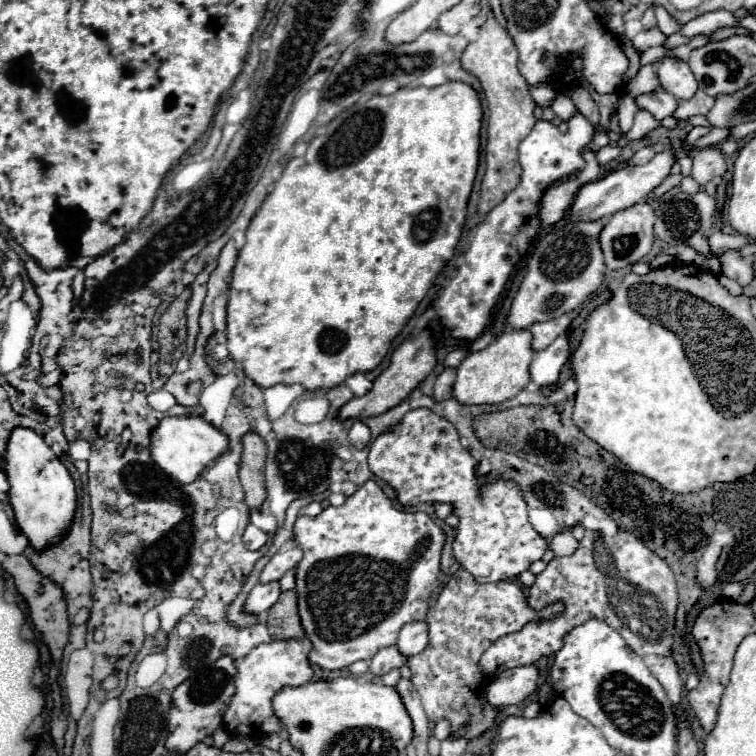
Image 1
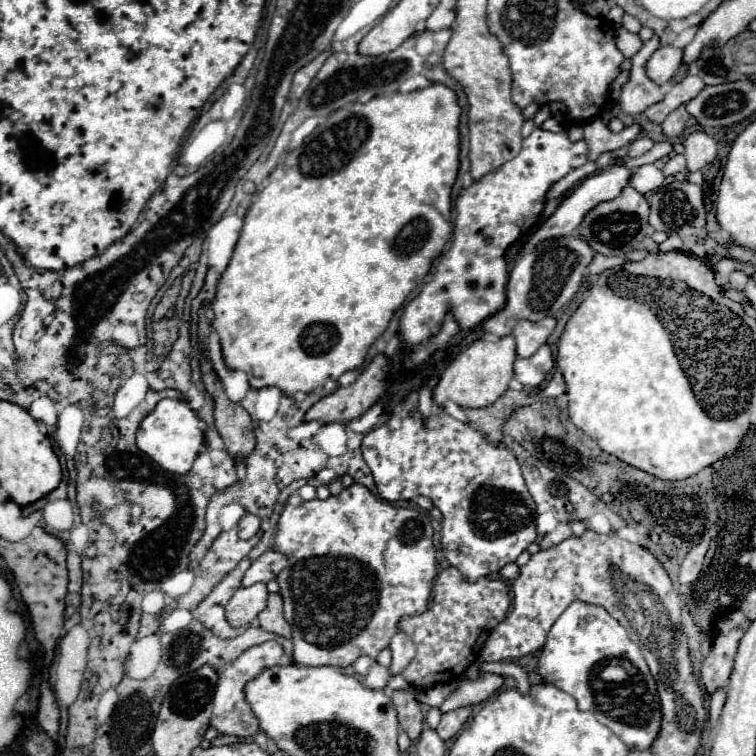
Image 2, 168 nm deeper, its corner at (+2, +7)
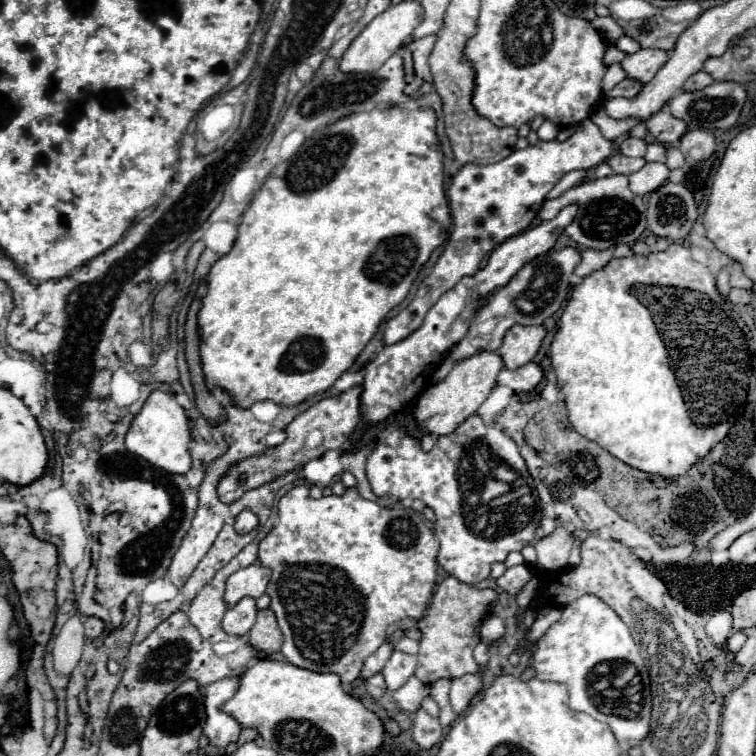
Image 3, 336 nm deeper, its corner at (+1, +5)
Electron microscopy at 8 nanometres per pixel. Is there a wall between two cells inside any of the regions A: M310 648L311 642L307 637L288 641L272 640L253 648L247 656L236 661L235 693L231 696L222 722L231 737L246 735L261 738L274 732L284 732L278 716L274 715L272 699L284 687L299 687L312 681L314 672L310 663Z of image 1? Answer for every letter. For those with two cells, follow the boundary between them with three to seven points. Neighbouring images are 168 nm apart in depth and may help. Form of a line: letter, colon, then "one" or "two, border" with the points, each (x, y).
A: one

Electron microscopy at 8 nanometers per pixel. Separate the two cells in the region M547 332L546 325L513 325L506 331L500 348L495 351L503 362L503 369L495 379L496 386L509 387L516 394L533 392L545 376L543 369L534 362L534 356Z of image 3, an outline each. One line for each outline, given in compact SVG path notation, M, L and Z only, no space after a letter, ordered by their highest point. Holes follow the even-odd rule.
M546 325L510 327L503 335L500 348L495 351L502 359L503 368L515 370L533 361L547 332Z
M530 361L519 369L511 370L503 368L495 379L496 386L509 387L516 394L519 392L533 392L539 382L545 376L538 363Z

